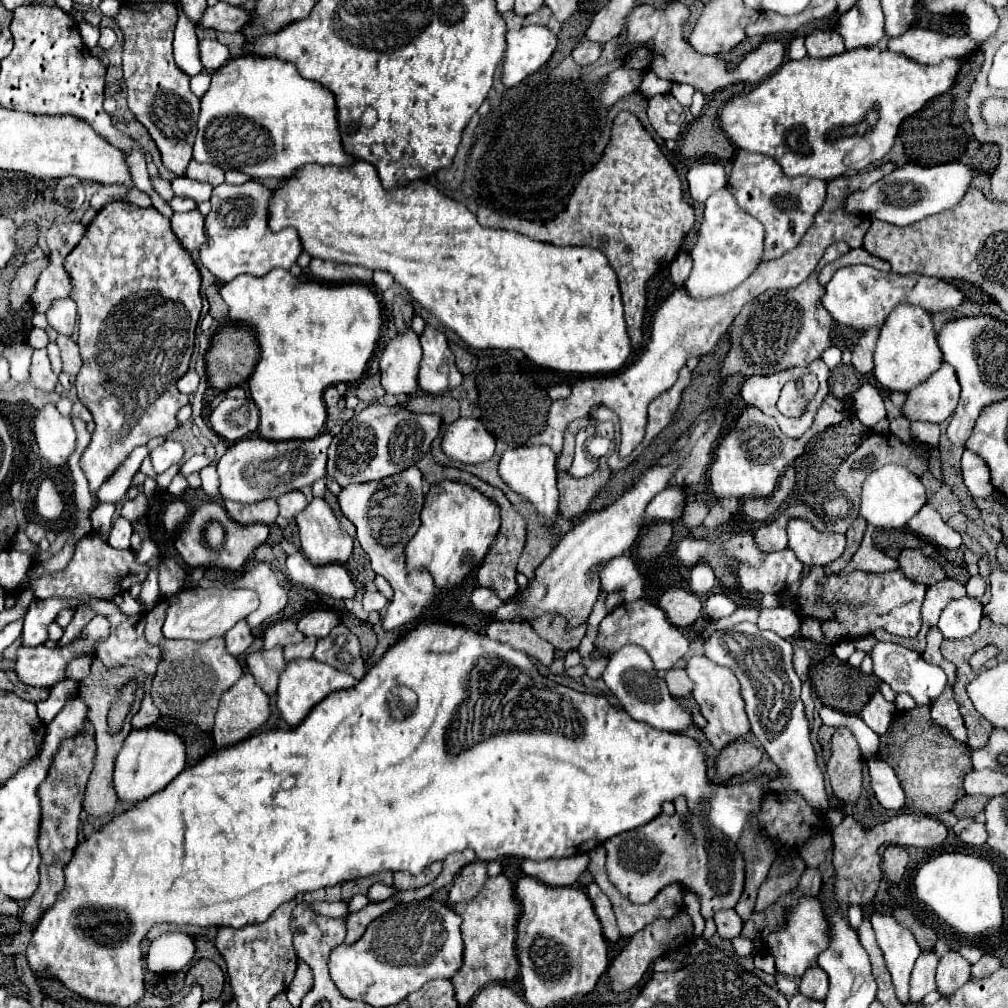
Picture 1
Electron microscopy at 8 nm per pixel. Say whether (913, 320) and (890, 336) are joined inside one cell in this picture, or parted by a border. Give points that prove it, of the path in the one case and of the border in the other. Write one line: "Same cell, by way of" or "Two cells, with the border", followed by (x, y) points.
Same cell, by way of (905, 318)

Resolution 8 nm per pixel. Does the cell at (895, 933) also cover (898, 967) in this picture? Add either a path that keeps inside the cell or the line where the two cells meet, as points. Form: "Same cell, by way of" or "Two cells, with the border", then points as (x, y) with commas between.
Same cell, by way of (898, 950)

